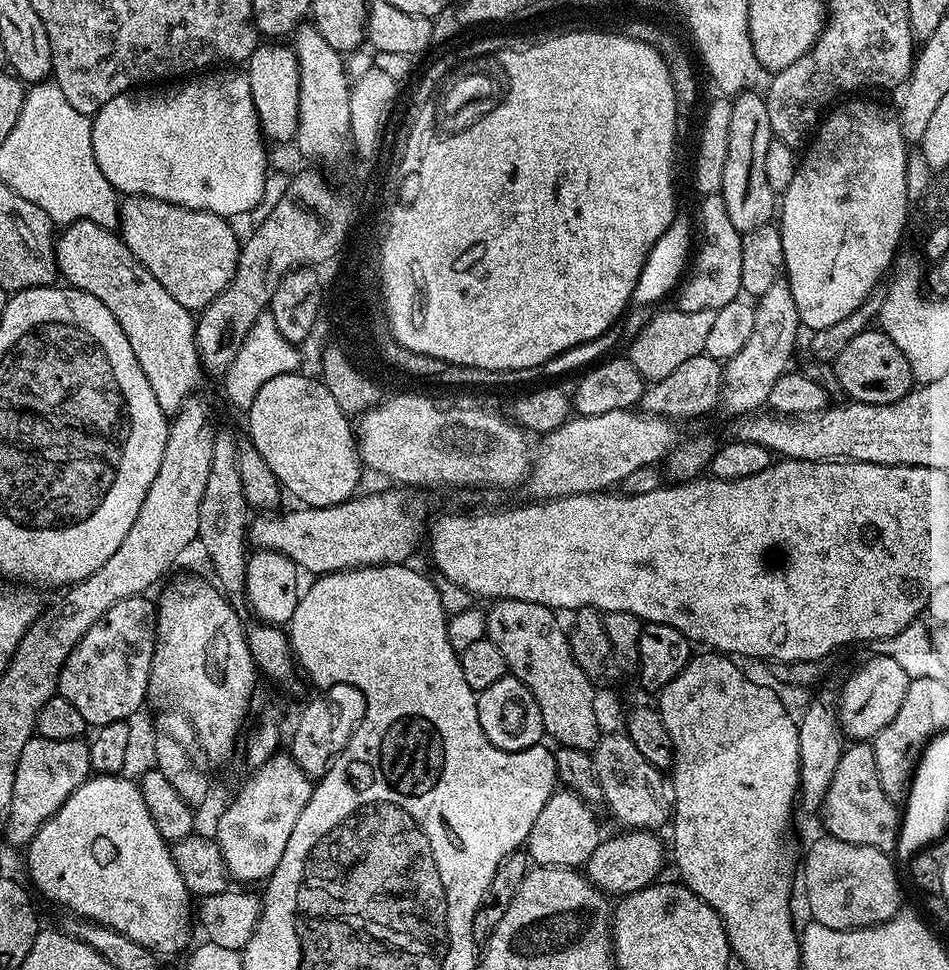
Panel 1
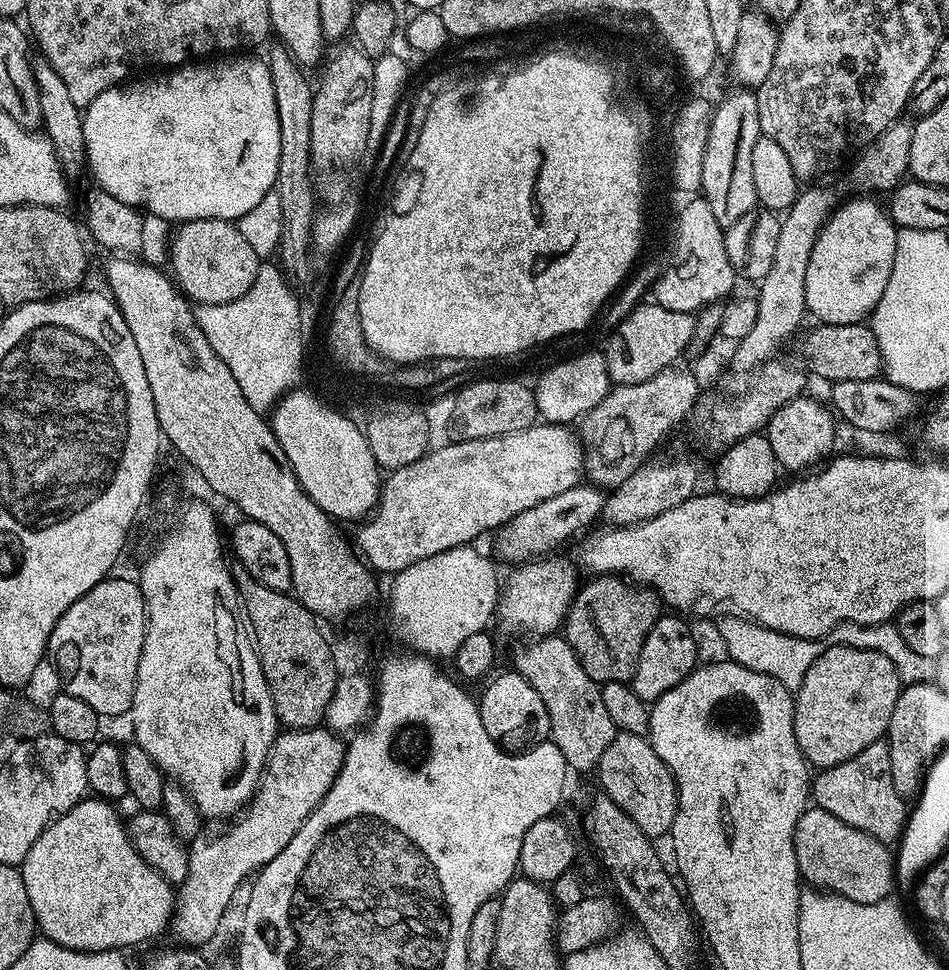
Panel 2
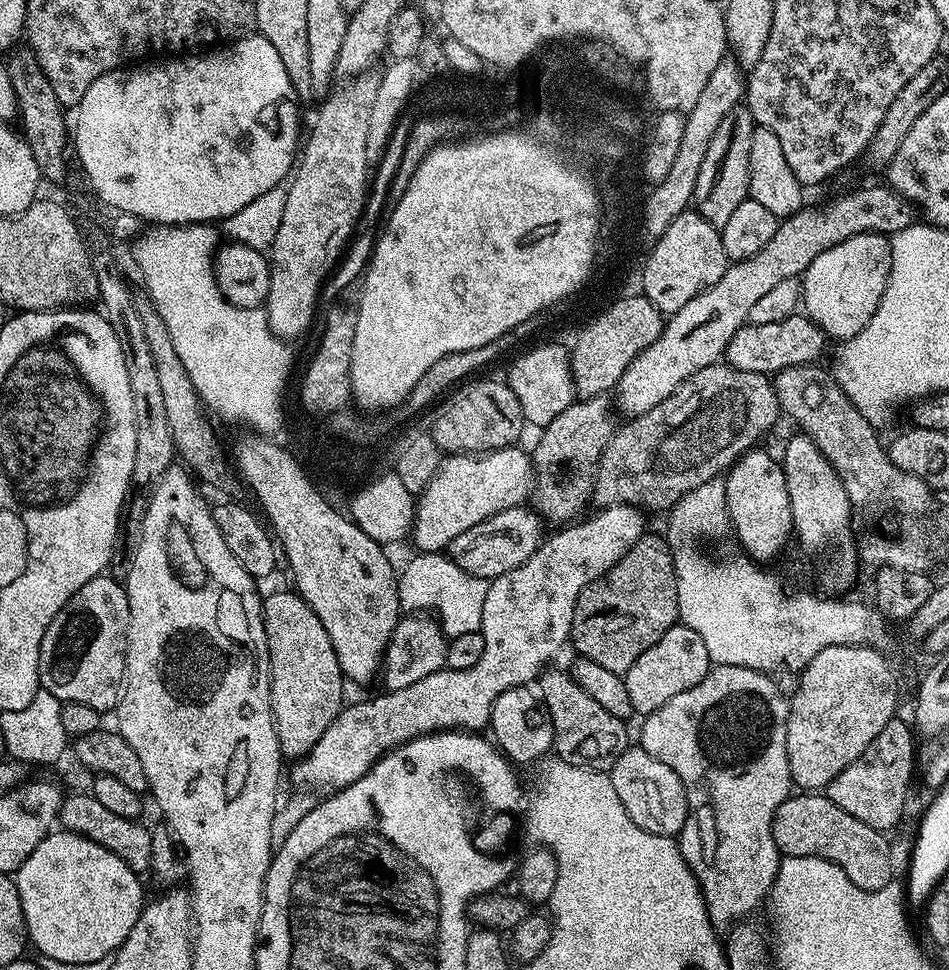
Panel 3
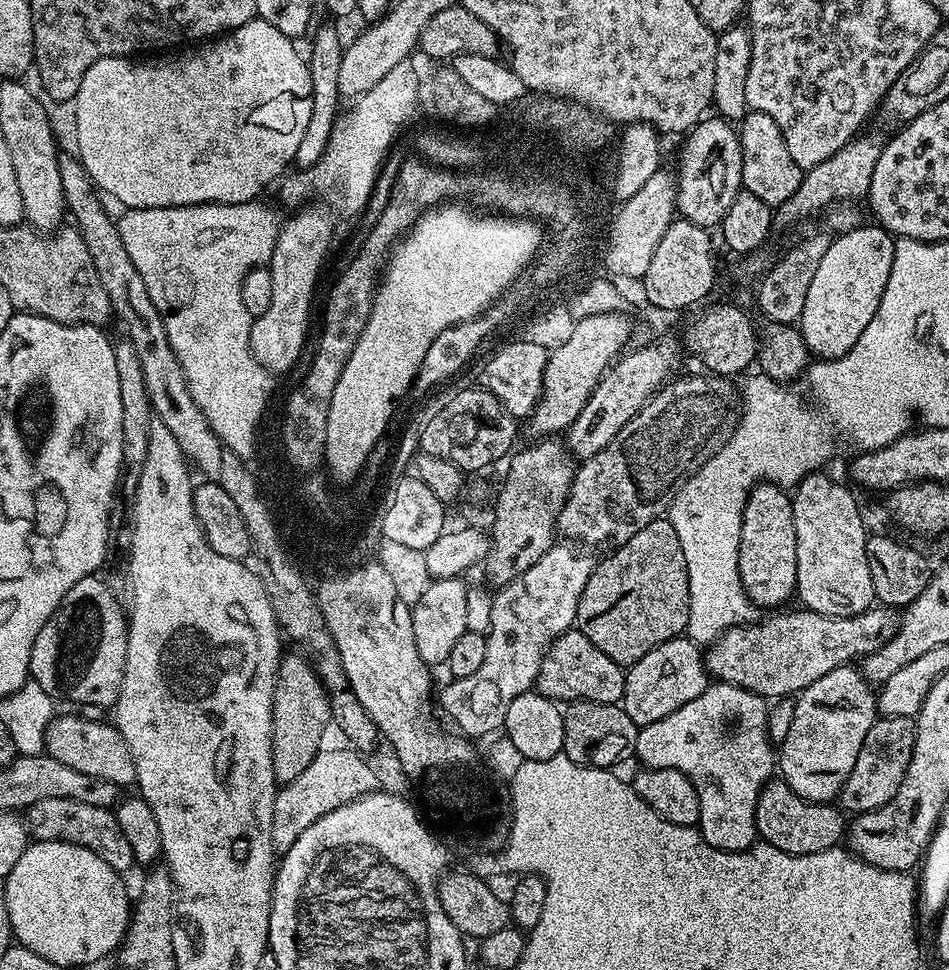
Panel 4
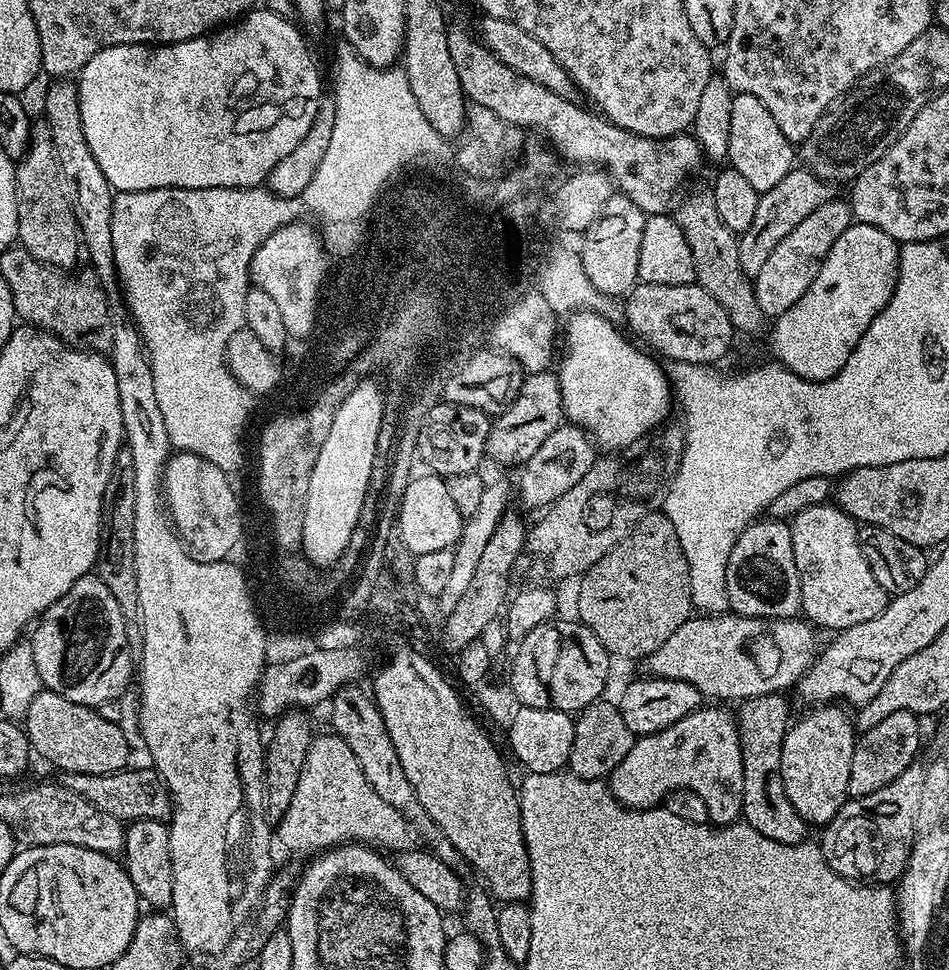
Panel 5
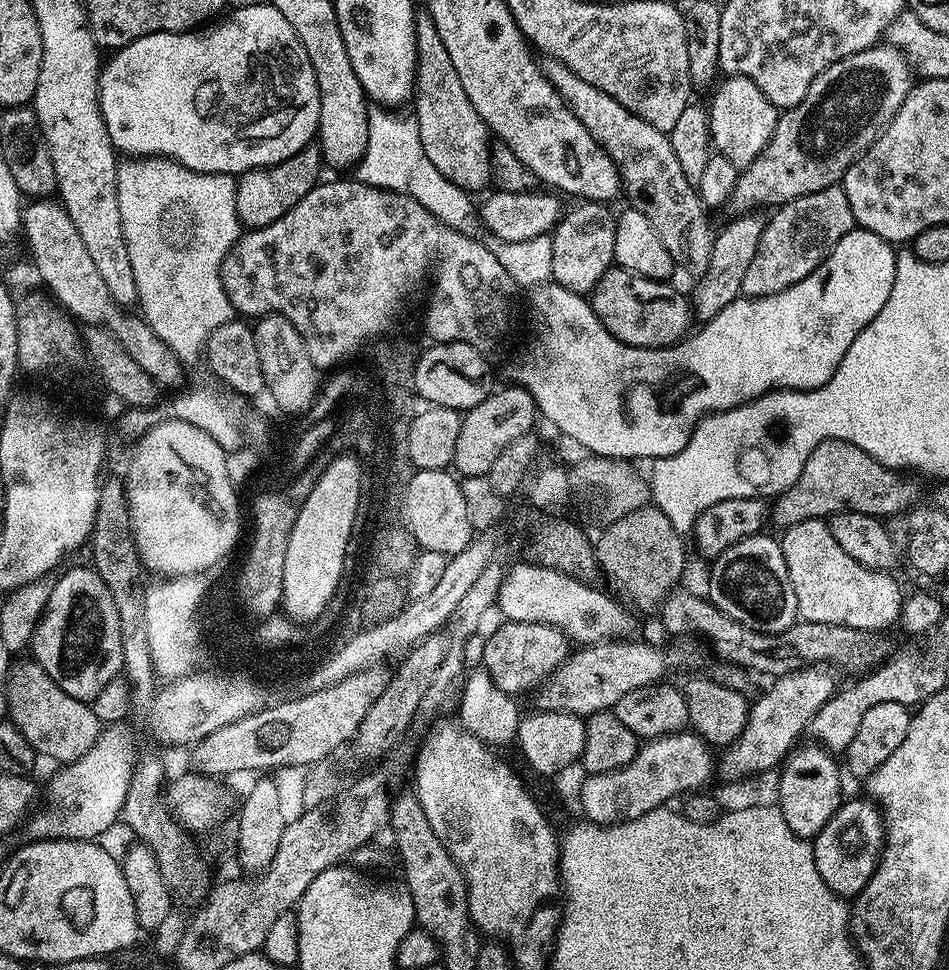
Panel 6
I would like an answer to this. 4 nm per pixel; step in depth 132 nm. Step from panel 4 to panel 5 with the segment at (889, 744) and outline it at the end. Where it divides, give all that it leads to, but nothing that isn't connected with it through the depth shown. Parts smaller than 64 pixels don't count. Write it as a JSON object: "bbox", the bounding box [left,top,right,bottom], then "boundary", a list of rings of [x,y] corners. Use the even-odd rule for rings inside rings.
{"bbox":[849,708,922,798],"boundary":[[[893,708],[883,714],[885,716],[873,728],[859,733],[854,758],[850,762],[849,797],[859,798],[874,794],[876,790],[890,786],[906,770],[908,756],[916,746],[916,739],[922,734],[921,717],[917,713],[908,712],[905,708]]]}

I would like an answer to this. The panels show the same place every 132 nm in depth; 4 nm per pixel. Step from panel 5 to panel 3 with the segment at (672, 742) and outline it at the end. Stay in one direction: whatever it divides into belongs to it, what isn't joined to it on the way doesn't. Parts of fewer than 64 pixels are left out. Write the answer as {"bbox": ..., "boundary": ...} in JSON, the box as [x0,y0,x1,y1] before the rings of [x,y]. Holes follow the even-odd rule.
{"bbox":[639,664,794,918],"boundary":[[[717,664],[709,668],[706,678],[702,678],[702,682],[698,682],[698,686],[690,686],[690,690],[682,690],[682,694],[677,694],[676,697],[670,698],[670,702],[666,702],[666,706],[658,706],[658,710],[654,710],[649,716],[643,717],[642,723],[644,725],[640,728],[639,747],[644,748],[646,754],[658,758],[658,762],[666,762],[666,766],[670,766],[670,770],[674,770],[674,774],[678,774],[678,778],[686,790],[688,820],[680,831],[678,843],[680,852],[684,855],[684,861],[692,867],[692,872],[700,882],[700,890],[704,893],[704,902],[708,915],[713,918],[750,915],[763,900],[765,903],[769,899],[772,883],[780,869],[782,854],[776,849],[772,823],[774,822],[774,814],[778,810],[778,806],[782,806],[782,802],[788,799],[794,785],[792,775],[790,774],[790,762],[786,754],[788,700],[786,696],[780,693],[779,686],[771,679],[773,679],[771,675],[755,672],[742,666]]]}

